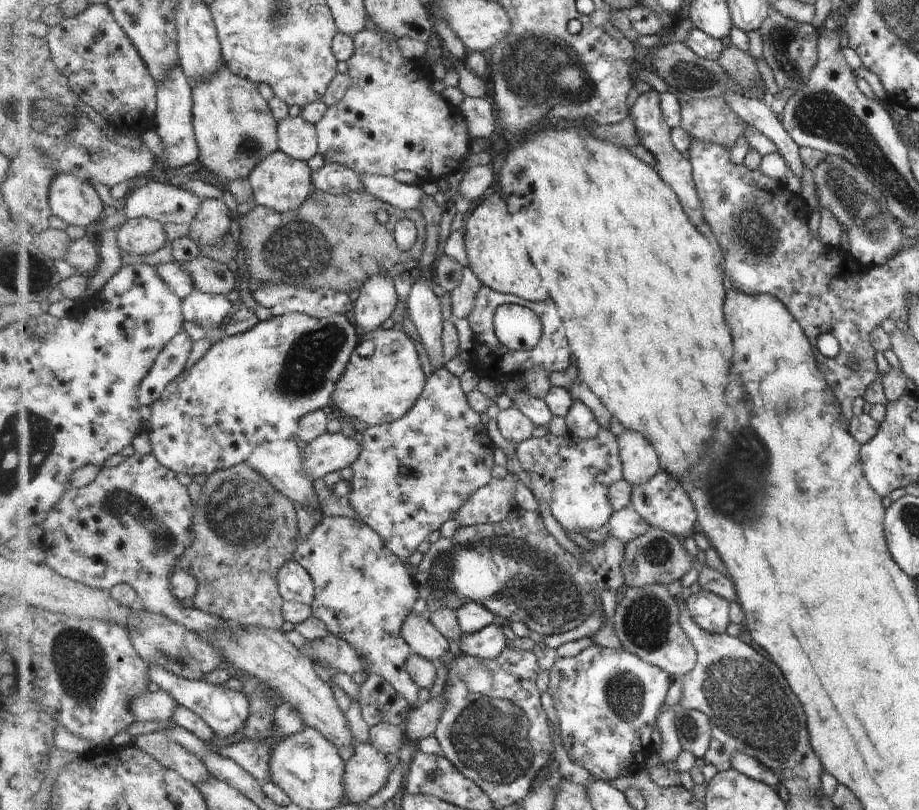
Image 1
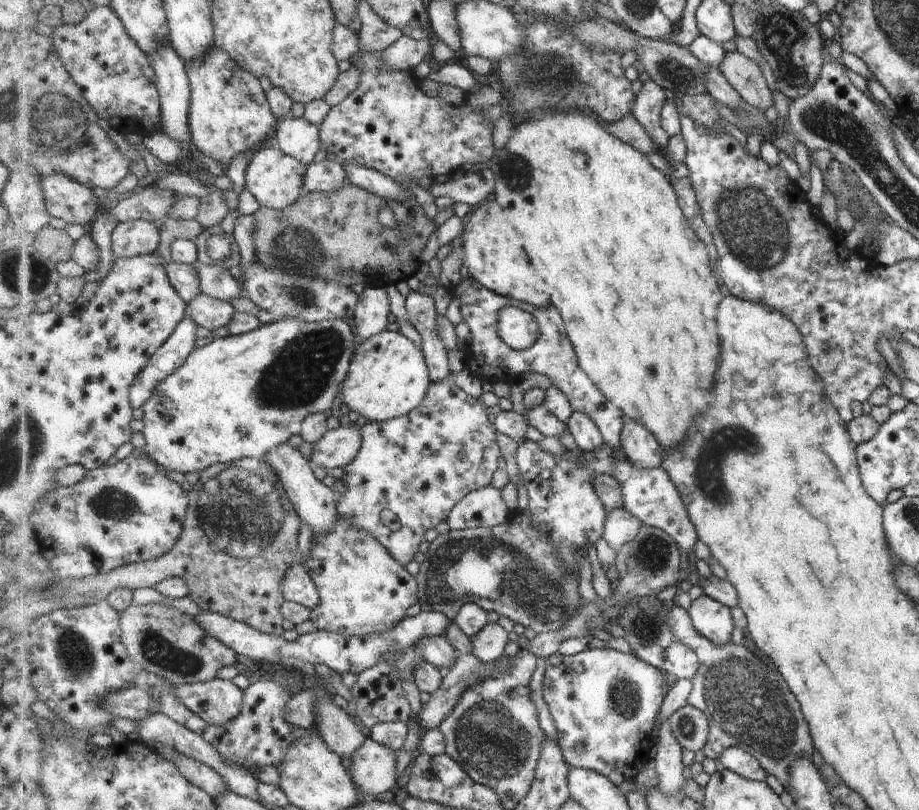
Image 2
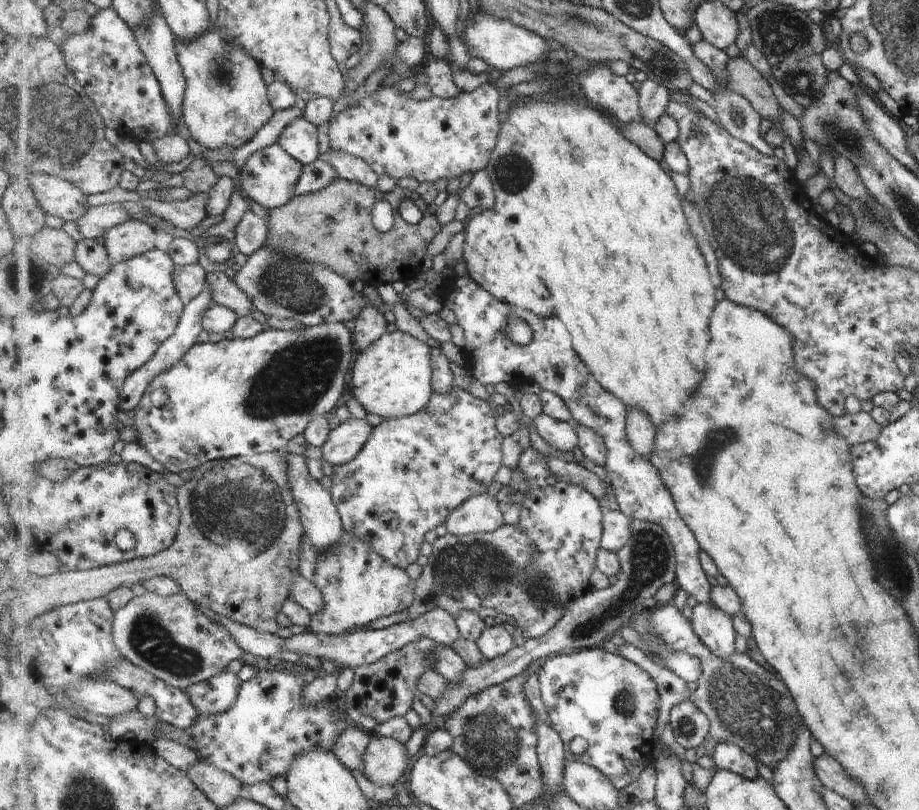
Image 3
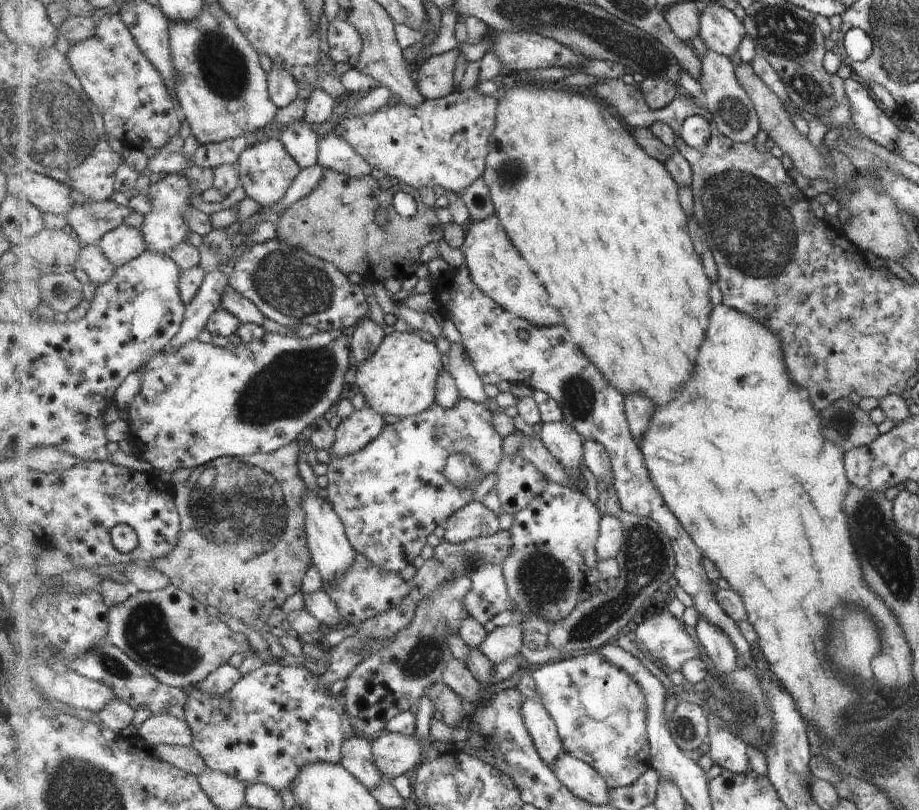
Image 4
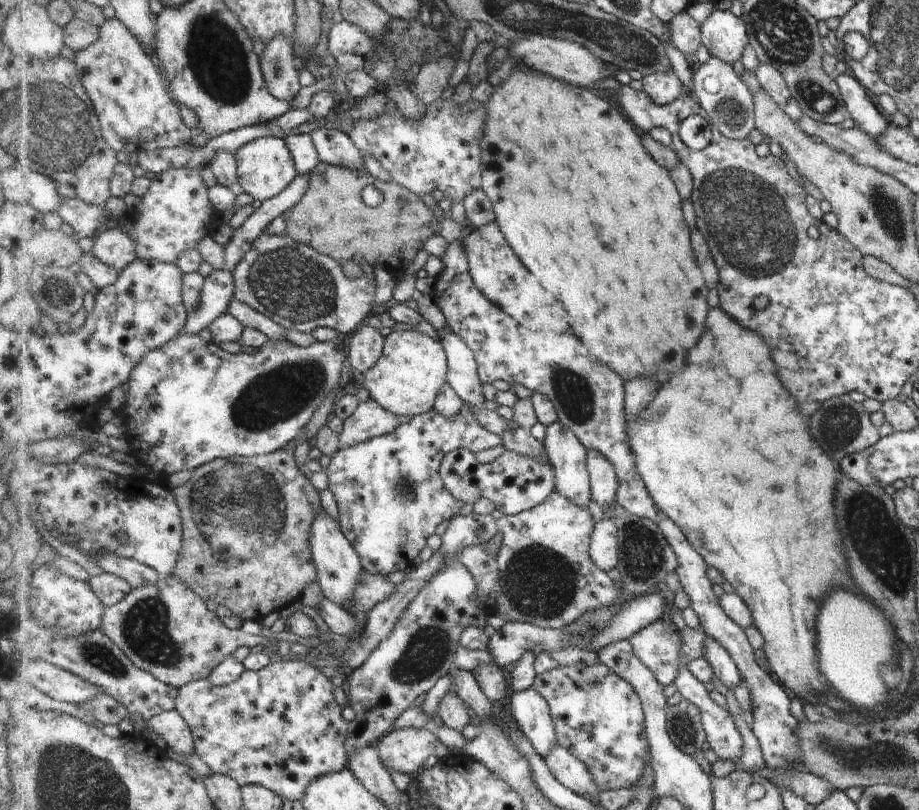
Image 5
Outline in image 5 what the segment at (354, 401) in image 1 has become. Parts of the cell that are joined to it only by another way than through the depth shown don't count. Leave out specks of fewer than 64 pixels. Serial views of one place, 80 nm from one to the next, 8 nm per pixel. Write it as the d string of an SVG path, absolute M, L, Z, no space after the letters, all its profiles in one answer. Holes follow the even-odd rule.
M396 328L386 337L383 356L366 373L359 374L359 383L368 391L369 400L377 401L381 408L399 416L420 415L436 408L436 400L448 382L448 354L442 341L437 342L415 328Z

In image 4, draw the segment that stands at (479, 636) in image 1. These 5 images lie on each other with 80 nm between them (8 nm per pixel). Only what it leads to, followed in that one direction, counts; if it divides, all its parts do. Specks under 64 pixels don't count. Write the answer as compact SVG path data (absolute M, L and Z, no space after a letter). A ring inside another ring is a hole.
M520 624L497 627L488 633L485 642L478 649L495 664L508 661L508 658L526 650L524 630Z

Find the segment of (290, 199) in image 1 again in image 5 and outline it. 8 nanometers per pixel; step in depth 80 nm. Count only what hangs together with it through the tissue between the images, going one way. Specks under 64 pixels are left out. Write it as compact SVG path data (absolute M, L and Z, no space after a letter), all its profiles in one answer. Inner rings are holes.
M265 137L246 144L237 151L236 159L239 171L238 189L261 202L279 196L299 174L292 152L283 137Z

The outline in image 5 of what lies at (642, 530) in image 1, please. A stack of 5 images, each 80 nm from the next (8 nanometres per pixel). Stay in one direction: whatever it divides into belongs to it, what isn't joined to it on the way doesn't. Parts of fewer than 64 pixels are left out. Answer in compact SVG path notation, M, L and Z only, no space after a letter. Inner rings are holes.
M603 517L596 522L592 536L592 559L605 572L618 565L619 554L618 528L613 520Z

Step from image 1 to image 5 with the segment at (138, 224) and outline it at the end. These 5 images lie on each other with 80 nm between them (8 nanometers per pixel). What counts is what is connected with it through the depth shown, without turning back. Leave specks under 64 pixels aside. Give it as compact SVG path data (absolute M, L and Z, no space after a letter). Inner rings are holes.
M117 225L99 234L91 248L105 264L122 271L138 259L138 250L133 237Z

